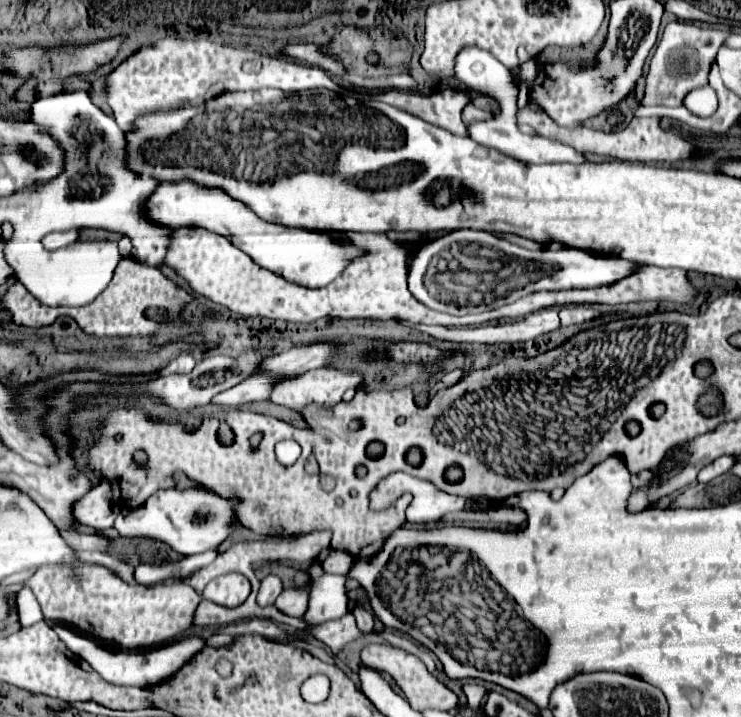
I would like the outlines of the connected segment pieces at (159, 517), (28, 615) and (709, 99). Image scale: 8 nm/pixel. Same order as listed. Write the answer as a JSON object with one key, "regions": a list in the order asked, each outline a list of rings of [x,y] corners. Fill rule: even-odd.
{"regions":[[[[197,485],[187,489],[161,489],[153,493],[143,505],[135,509],[121,509],[115,519],[115,529],[121,537],[151,537],[171,545],[183,555],[195,555],[209,549],[218,548],[237,527],[241,527],[237,517],[239,499],[225,499],[211,487]]],[[[23,589],[19,593],[19,599],[17,599],[17,611],[19,611],[19,621],[21,621],[21,627],[29,627],[33,623],[39,623],[43,619],[41,615],[41,609],[39,609],[39,603],[37,599],[33,597],[33,593],[29,589]]],[[[710,86],[697,88],[689,92],[687,97],[683,99],[683,105],[692,114],[700,117],[708,116],[709,110],[716,110],[718,108],[716,94]]]]}

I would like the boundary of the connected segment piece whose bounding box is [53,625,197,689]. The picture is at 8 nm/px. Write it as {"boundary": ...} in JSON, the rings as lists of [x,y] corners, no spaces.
{"boundary":[[[53,625],[53,629],[71,653],[85,659],[105,681],[109,681],[113,685],[123,685],[123,687],[139,687],[139,689],[149,687],[151,689],[151,687],[157,687],[161,683],[165,683],[179,669],[183,669],[183,665],[187,665],[187,661],[191,661],[191,653],[197,649],[197,645],[163,645],[163,647],[155,647],[155,649],[145,651],[145,653],[139,653],[139,651],[109,651],[107,647],[103,647],[93,637],[73,633],[65,625]]]}

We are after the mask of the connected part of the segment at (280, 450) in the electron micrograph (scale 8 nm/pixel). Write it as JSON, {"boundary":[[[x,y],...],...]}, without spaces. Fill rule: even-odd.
{"boundary":[[[279,441],[275,445],[275,451],[277,451],[277,461],[281,465],[293,465],[301,455],[301,447],[295,441]]]}

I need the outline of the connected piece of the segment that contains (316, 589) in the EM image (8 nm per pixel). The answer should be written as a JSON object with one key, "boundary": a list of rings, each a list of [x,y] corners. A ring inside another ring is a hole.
{"boundary":[[[314,561],[307,569],[311,591],[309,591],[309,607],[301,617],[307,627],[315,627],[337,619],[339,615],[349,611],[347,593],[345,593],[345,577],[326,573],[321,563]]]}

